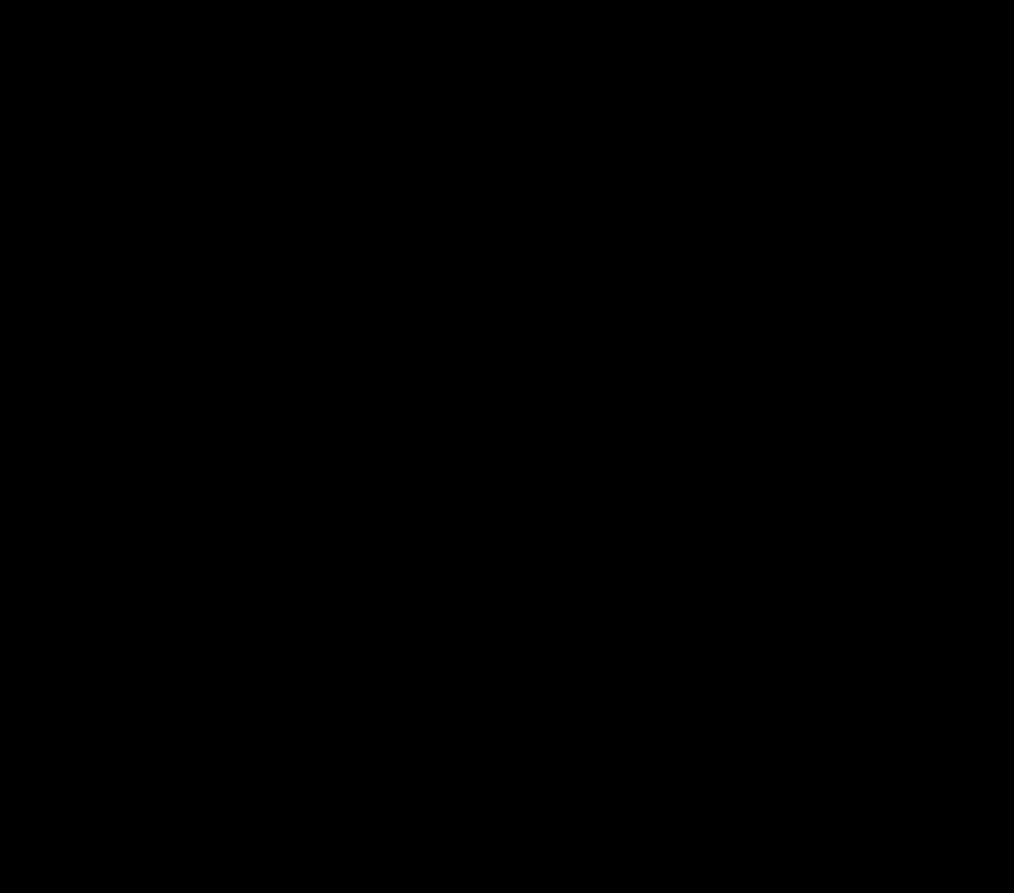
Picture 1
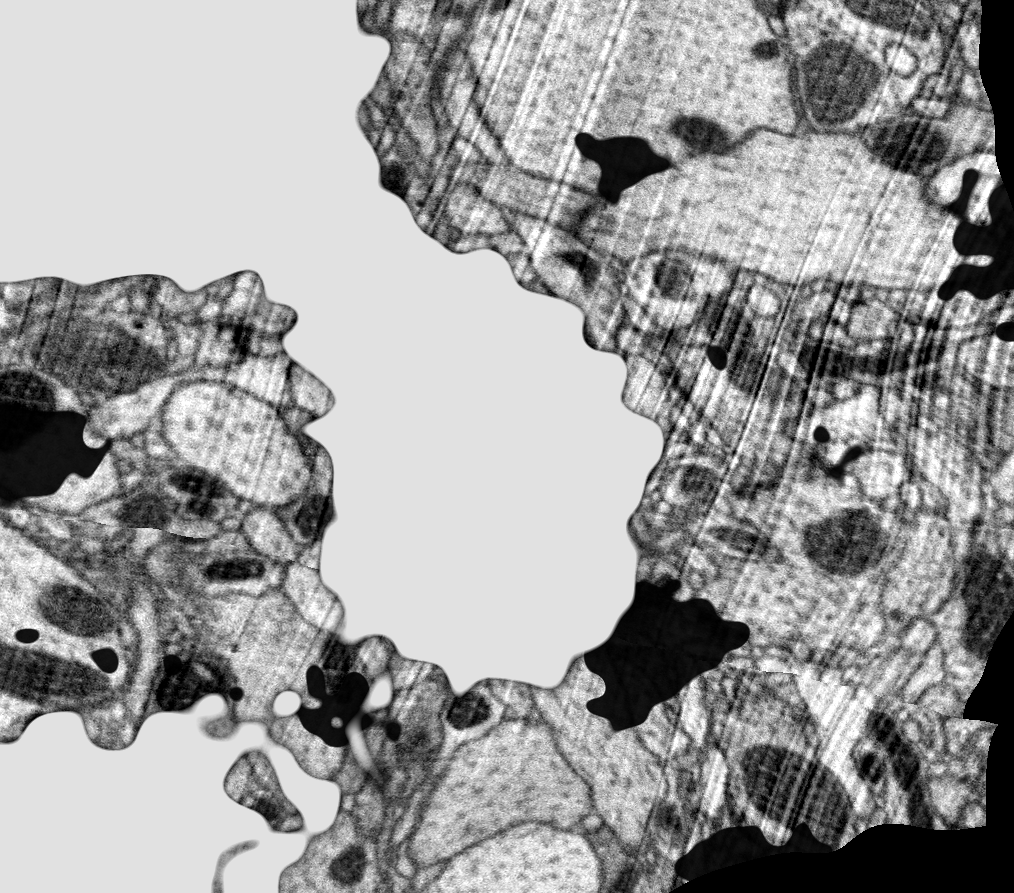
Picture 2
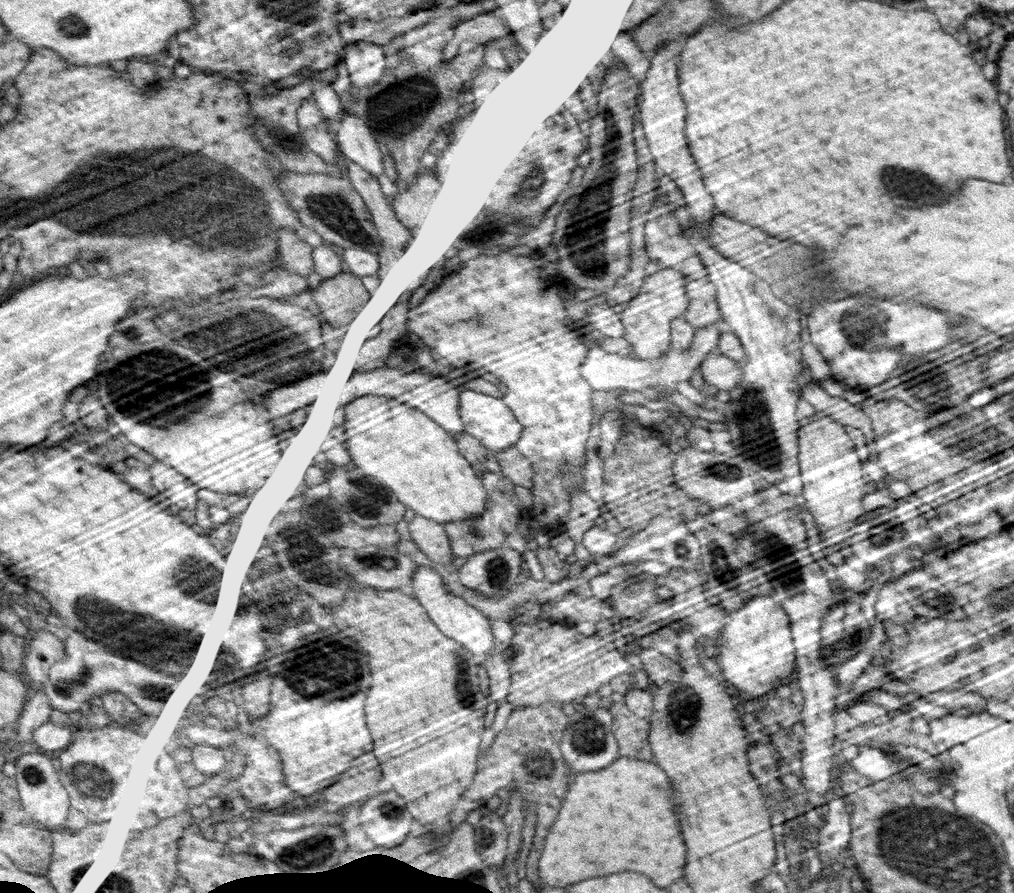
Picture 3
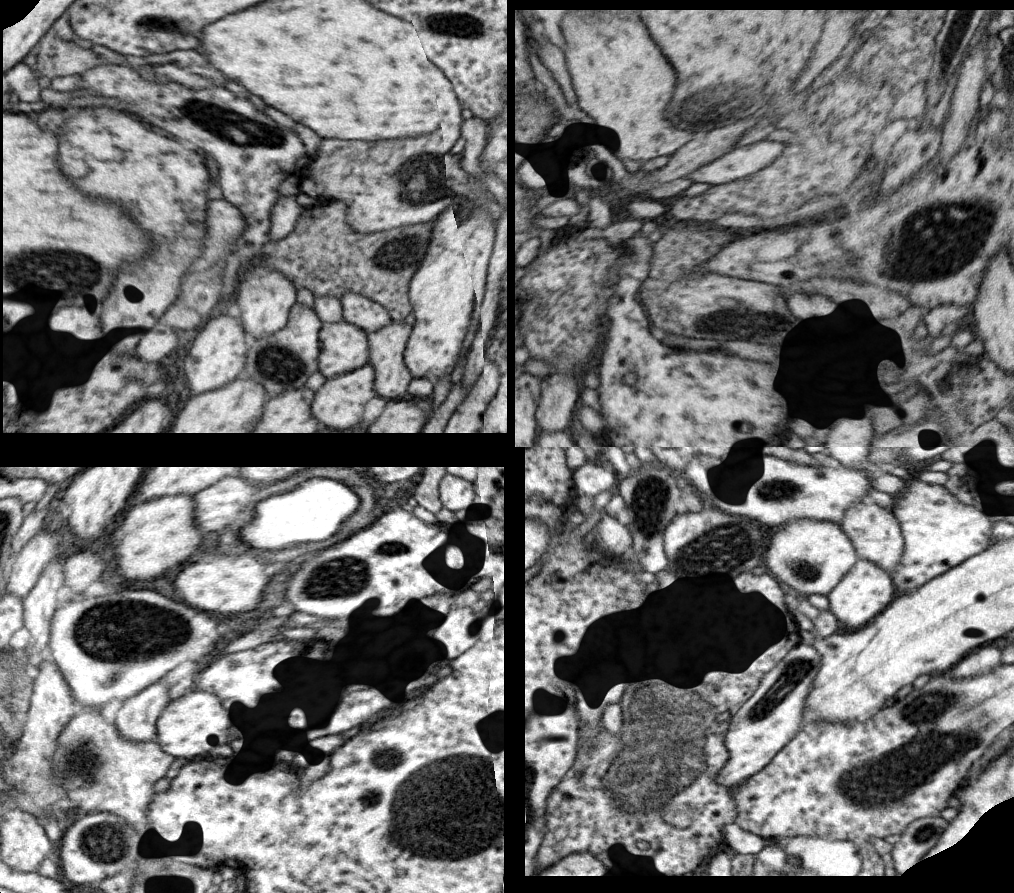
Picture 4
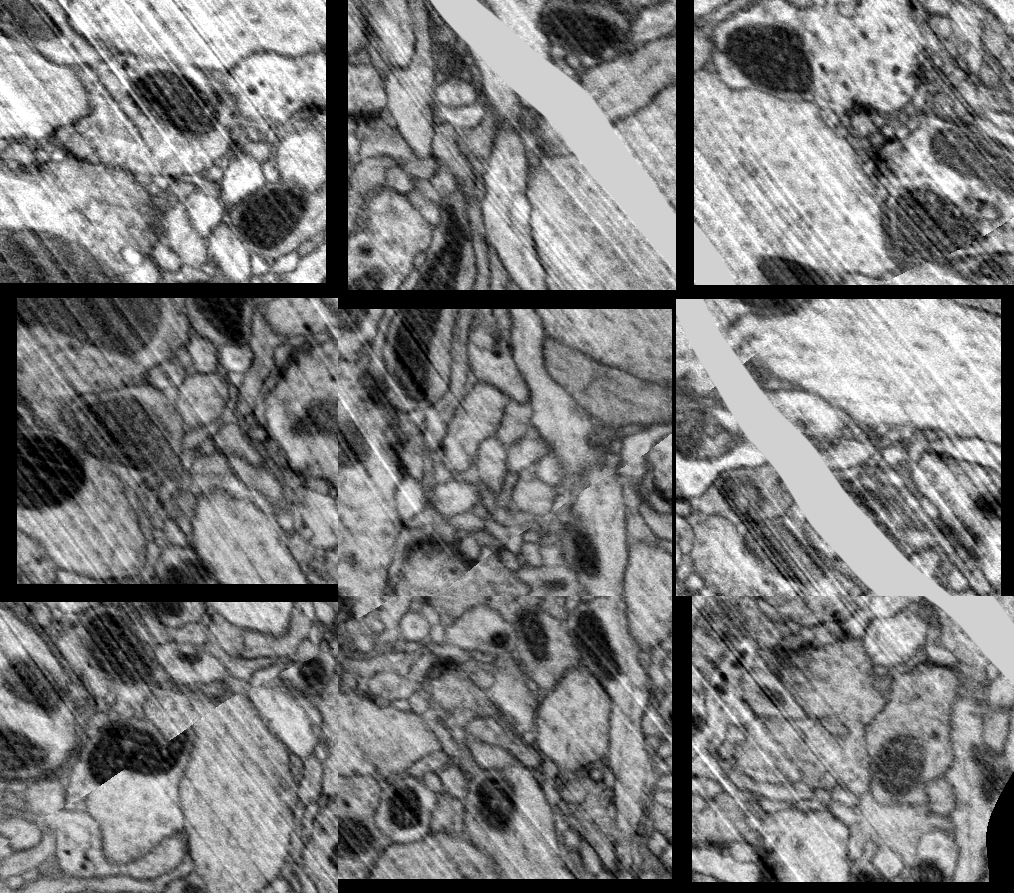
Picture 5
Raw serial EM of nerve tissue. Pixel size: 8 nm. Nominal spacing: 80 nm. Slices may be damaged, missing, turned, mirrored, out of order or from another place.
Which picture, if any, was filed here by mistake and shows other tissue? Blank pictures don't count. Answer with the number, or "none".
4

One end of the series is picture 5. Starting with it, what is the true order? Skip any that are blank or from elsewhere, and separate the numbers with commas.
5, 3, 2

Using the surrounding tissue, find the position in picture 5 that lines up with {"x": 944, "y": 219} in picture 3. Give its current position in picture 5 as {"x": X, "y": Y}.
{"x": 778, "y": 323}

